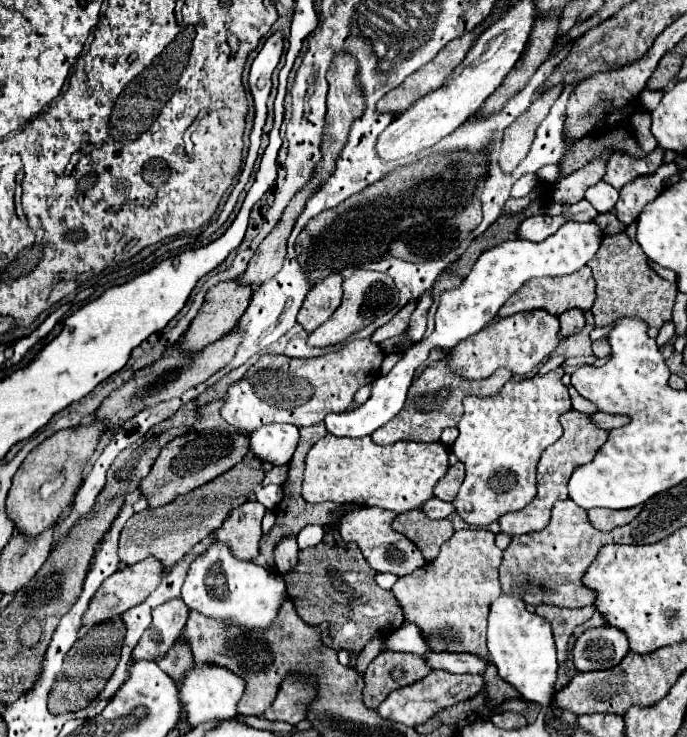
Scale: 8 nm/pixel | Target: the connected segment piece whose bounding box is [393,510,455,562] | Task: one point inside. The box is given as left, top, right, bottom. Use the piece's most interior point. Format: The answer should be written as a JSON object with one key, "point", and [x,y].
{"point":[428,535]}

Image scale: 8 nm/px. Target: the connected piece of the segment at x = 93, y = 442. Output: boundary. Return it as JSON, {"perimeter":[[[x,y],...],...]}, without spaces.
{"perimeter":[[[95,422],[61,430],[29,452],[15,474],[13,486],[7,496],[7,512],[19,532],[23,532],[27,538],[35,538],[45,528],[59,522],[63,510],[73,504],[75,492],[81,486],[81,474],[89,464],[89,458],[95,456],[101,438],[103,426],[101,422]]]}

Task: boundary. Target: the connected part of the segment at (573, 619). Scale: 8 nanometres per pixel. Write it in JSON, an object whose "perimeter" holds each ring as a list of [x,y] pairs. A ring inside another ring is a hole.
{"perimeter":[[[541,604],[535,608],[535,612],[539,616],[543,616],[545,620],[549,620],[551,628],[553,628],[553,636],[555,636],[555,644],[557,644],[557,656],[559,656],[559,664],[567,662],[567,642],[573,634],[573,630],[577,626],[581,626],[583,622],[587,622],[595,608],[593,606],[585,606],[585,608],[559,608],[559,606],[547,606]]]}

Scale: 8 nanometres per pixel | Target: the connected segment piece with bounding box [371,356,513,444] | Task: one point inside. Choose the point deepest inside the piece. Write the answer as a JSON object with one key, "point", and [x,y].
{"point":[435,401]}

